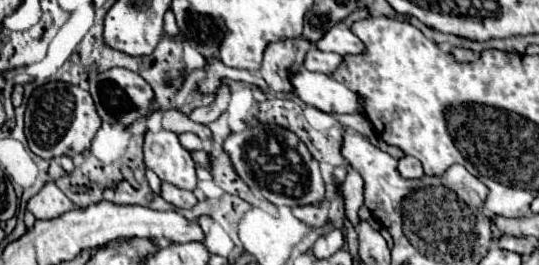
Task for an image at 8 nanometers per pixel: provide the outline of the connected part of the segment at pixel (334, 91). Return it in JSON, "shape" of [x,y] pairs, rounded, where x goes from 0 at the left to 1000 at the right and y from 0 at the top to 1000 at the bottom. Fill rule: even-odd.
{"shape":[[[558,260],[544,298],[547,358],[603,426],[673,426],[673,374],[603,275]]]}

